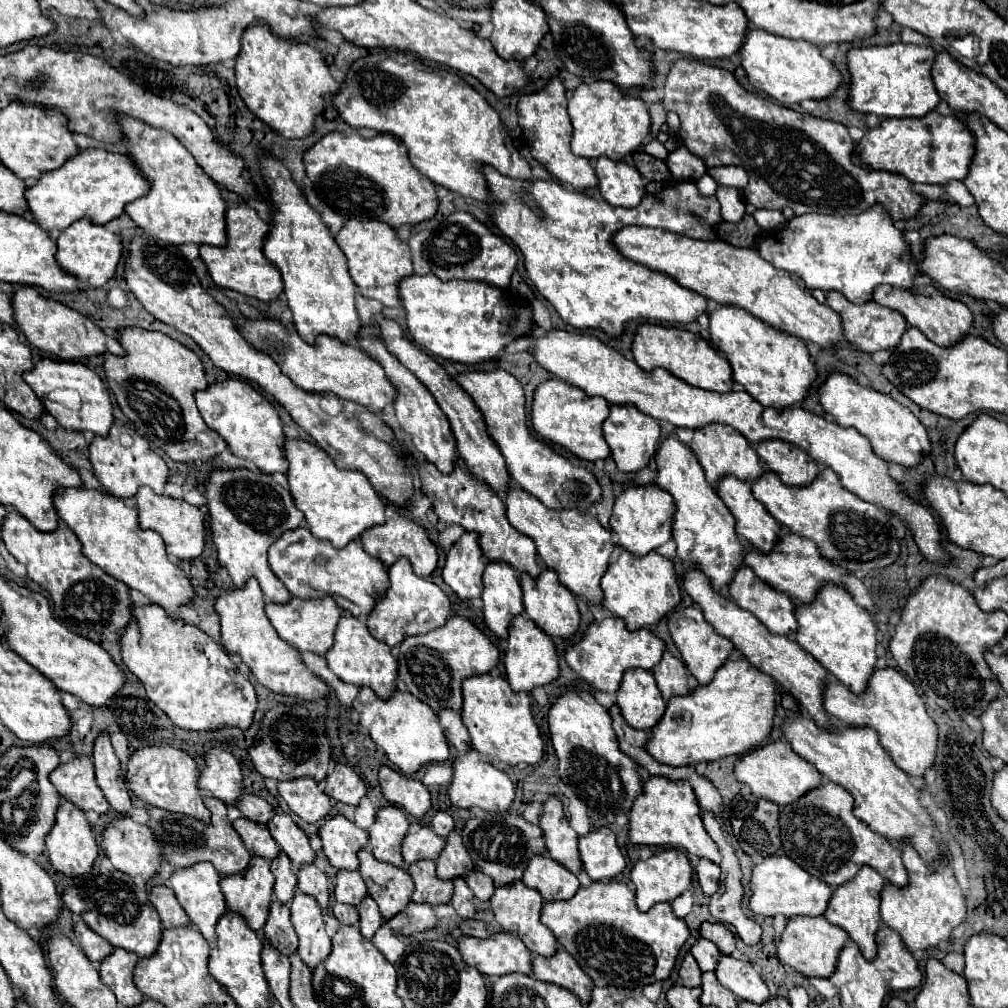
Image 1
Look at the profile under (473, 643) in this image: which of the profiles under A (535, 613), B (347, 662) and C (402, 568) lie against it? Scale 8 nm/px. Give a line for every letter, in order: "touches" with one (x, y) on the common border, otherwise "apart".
A: apart
B: touches (397, 667)
C: touches (428, 631)

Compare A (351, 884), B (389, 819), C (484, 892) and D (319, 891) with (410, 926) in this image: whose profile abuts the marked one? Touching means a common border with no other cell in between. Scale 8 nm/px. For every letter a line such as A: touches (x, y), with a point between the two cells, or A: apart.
A: apart
B: apart
C: apart
D: apart

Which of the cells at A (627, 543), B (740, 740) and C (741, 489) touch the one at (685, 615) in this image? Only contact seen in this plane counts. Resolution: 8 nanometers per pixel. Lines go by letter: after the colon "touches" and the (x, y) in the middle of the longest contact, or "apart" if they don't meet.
A: apart
B: touches (713, 675)
C: apart

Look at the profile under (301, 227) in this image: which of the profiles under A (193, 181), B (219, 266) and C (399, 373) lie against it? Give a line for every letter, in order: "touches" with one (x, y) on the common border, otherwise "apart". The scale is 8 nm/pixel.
A: apart
B: touches (272, 261)
C: touches (358, 335)

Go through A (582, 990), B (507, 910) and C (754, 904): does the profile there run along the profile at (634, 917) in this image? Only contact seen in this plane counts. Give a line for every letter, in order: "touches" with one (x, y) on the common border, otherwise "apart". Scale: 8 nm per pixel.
A: touches (578, 964)
B: touches (547, 926)
C: apart

